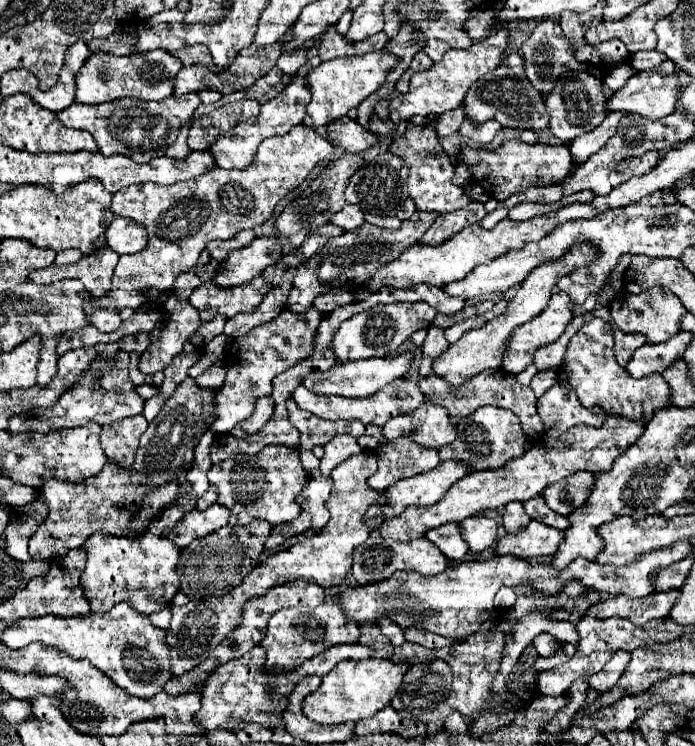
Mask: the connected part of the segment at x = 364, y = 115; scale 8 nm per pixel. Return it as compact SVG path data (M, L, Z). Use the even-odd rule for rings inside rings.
M376 90L374 94L370 94L370 96L358 106L358 124L360 124L360 126L368 128L368 118L370 118L370 114L374 112L374 104L380 102L380 100L384 100L388 94L390 94L390 90Z

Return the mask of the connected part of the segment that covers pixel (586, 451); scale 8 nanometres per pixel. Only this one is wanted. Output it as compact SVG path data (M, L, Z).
M608 416L608 422L600 430L592 426L574 426L572 430L566 430L560 438L542 436L532 444L532 448L524 452L524 456L506 462L500 470L482 470L468 474L468 478L456 482L440 502L432 506L410 506L400 516L388 518L378 528L378 532L398 542L410 542L424 536L426 530L430 528L438 528L448 522L460 522L468 516L474 516L480 510L502 508L512 500L526 502L528 498L538 496L546 486L560 482L562 478L574 472L580 470L608 472L612 470L614 460L642 436L642 430L644 430L644 422L632 422L628 418Z

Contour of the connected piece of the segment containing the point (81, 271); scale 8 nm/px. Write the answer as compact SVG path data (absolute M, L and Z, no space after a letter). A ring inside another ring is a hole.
M110 248L94 250L92 254L84 256L80 262L70 266L48 266L42 270L34 270L28 280L34 284L54 284L64 278L82 280L86 290L94 298L102 298L112 290L112 272L116 268L118 254Z

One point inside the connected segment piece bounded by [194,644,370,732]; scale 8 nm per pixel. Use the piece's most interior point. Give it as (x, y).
(239, 691)

